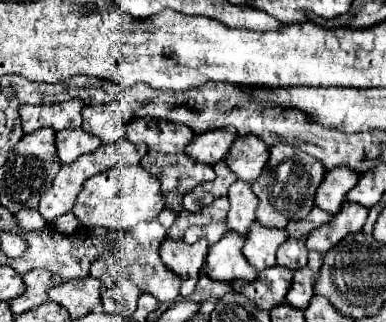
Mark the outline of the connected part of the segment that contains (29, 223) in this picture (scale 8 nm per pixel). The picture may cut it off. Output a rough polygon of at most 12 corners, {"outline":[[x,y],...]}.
{"outline":[[37,210],[17,212],[21,228],[43,230],[45,218]]}

